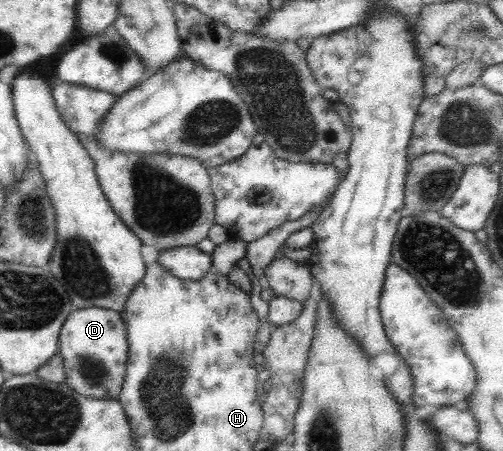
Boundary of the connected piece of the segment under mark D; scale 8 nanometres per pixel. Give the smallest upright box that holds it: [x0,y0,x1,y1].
[57,307,127,400]

